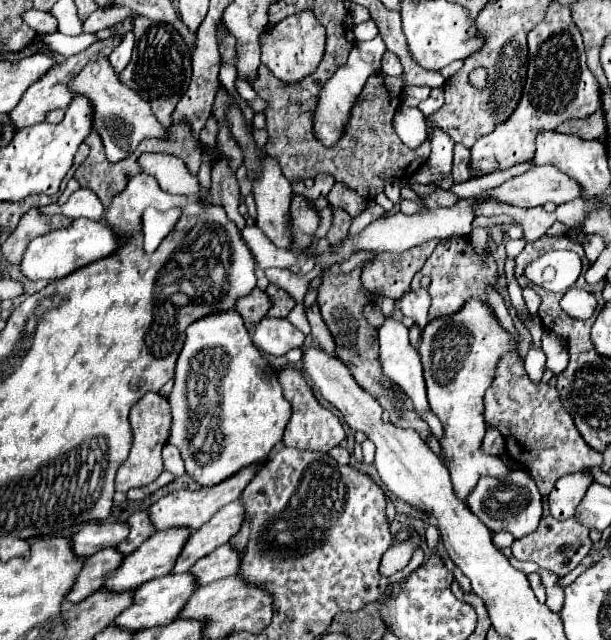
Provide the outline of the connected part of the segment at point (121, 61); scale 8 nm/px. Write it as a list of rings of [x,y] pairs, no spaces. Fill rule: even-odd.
[[[129,30],[125,36],[123,36],[123,40],[121,40],[121,44],[117,46],[117,50],[113,50],[113,54],[109,56],[109,62],[113,64],[113,68],[115,68],[115,72],[119,74],[127,64],[129,64],[129,60],[131,60],[131,50],[133,50],[133,30]]]

